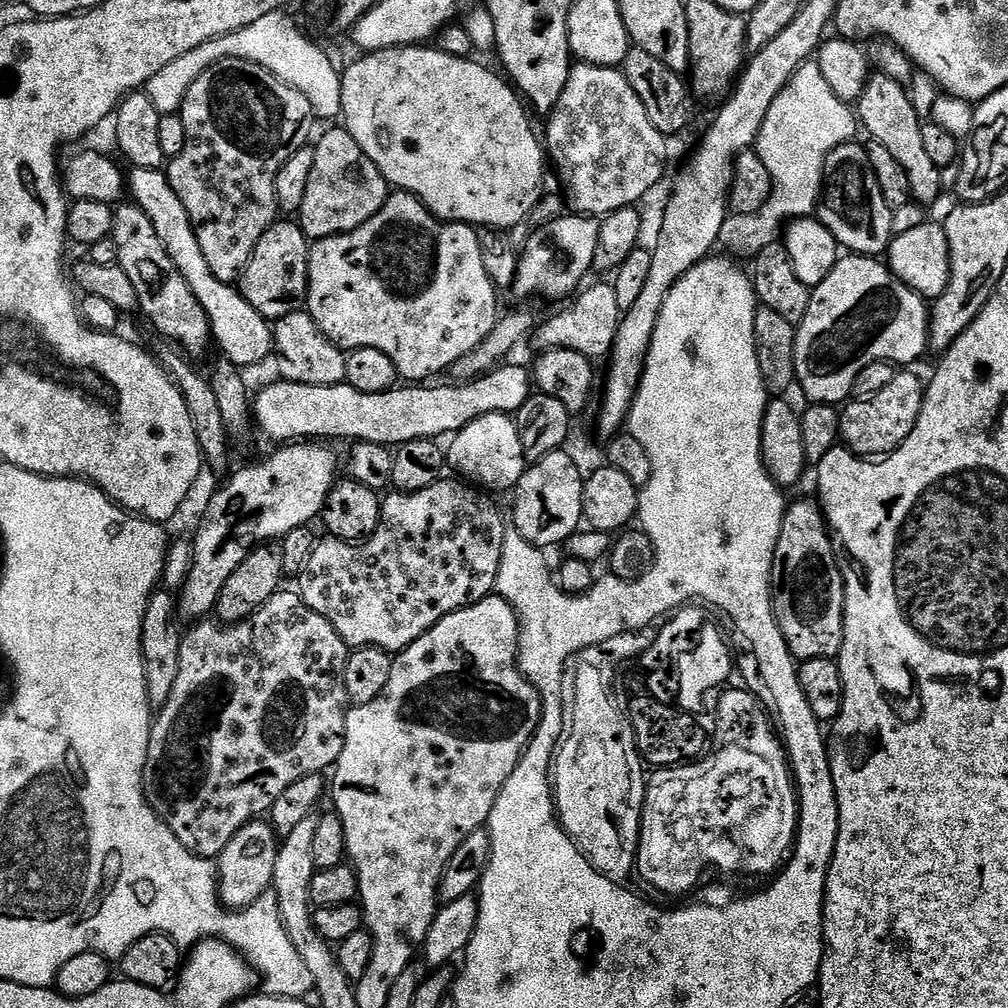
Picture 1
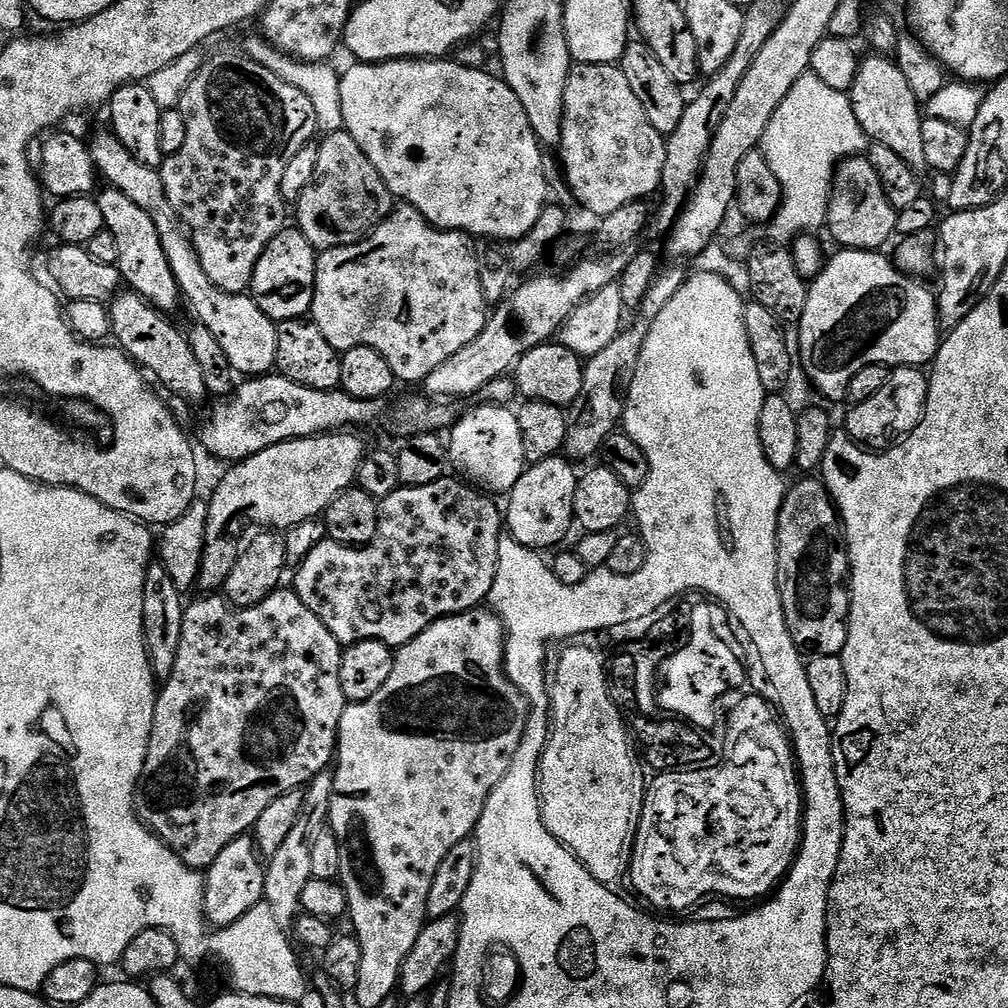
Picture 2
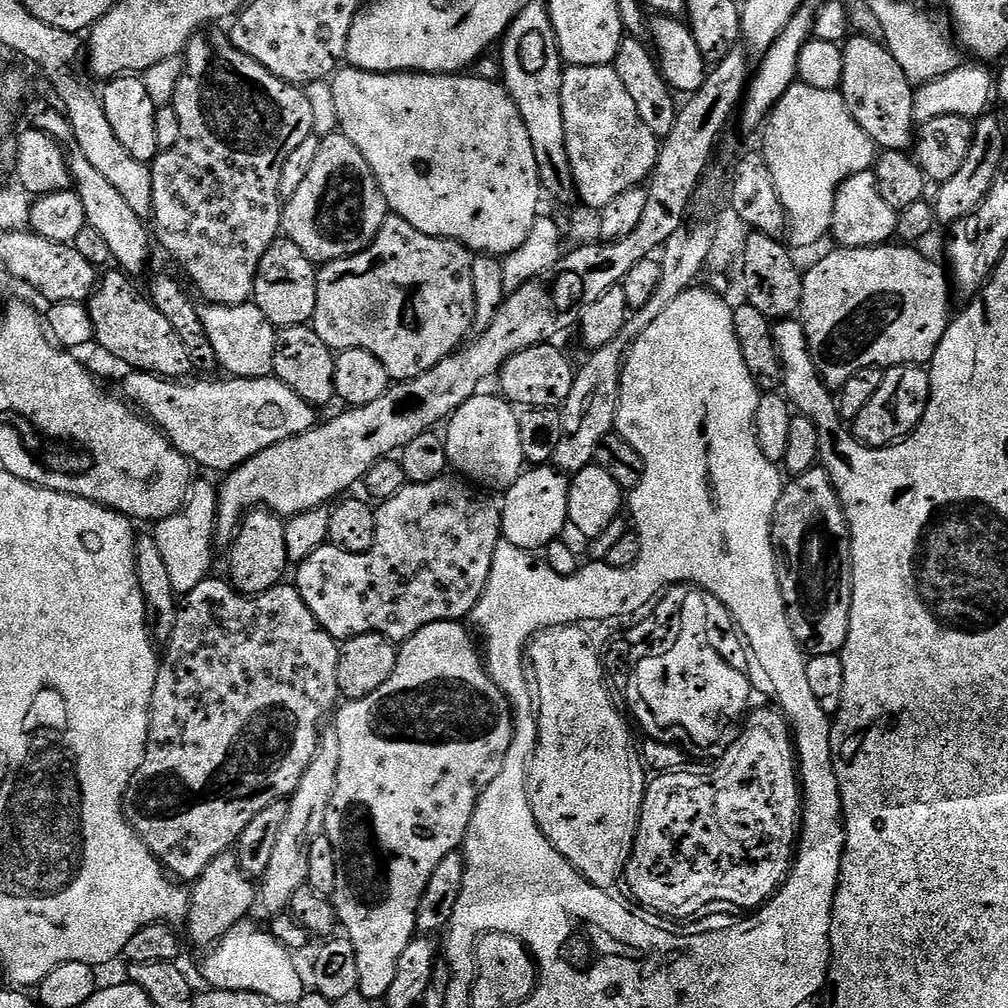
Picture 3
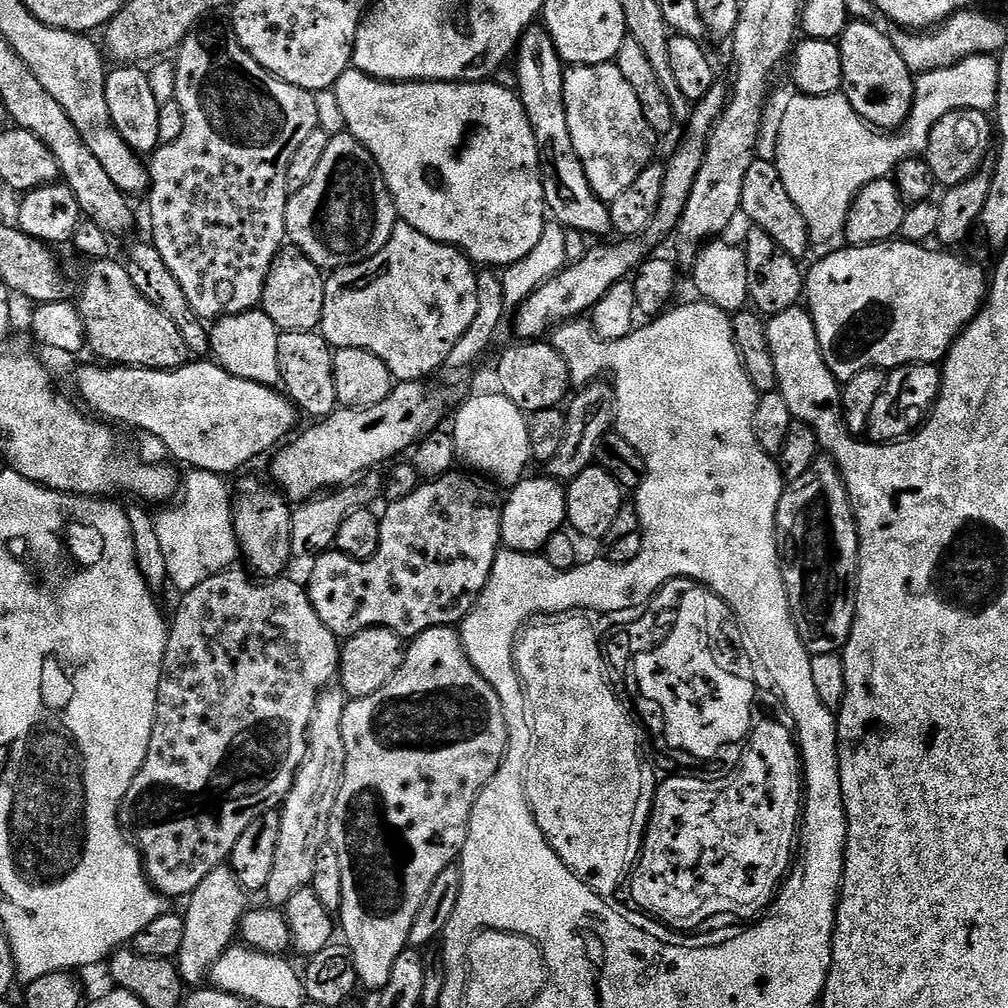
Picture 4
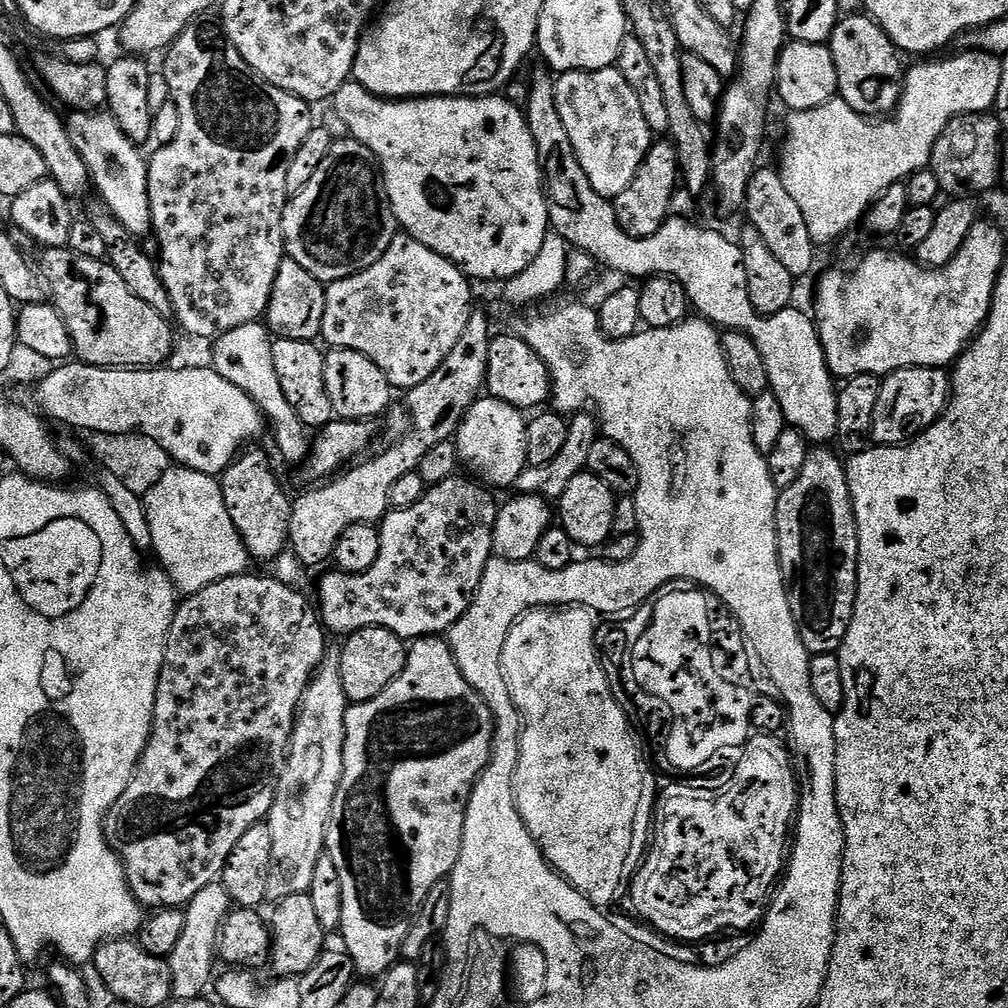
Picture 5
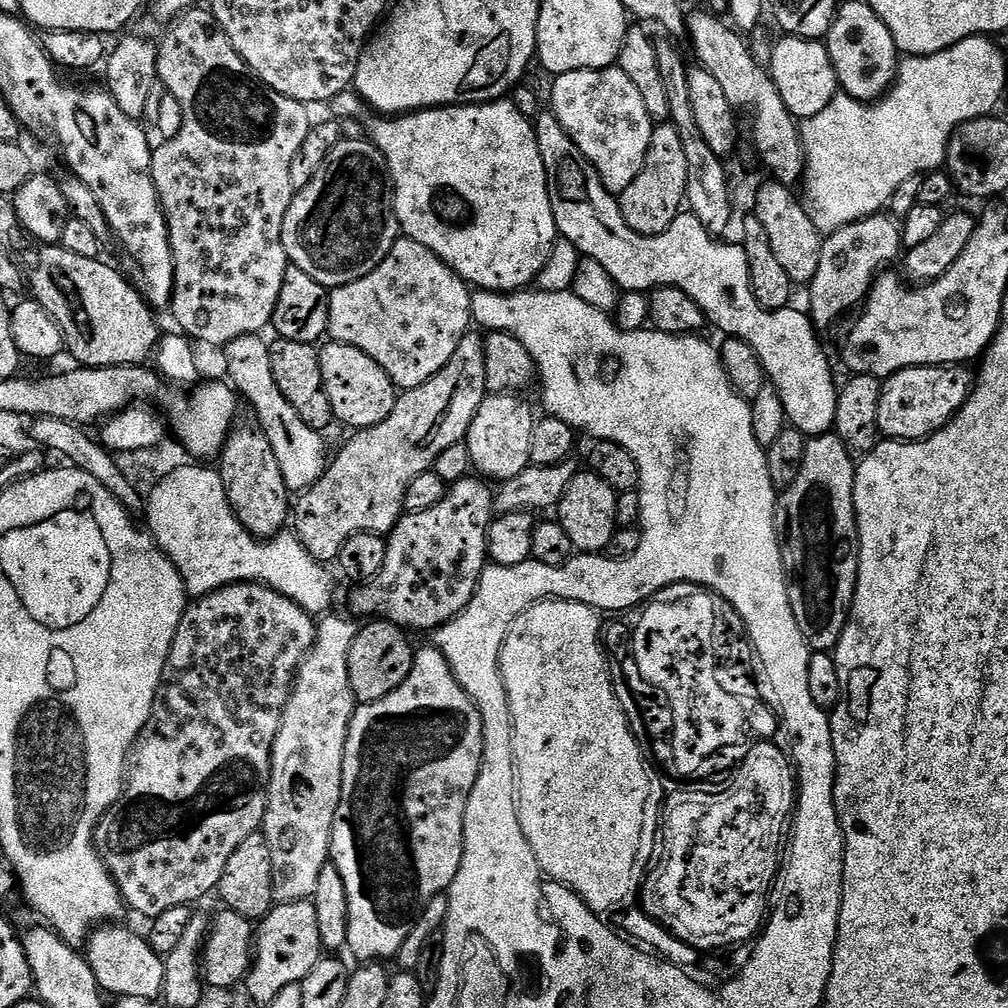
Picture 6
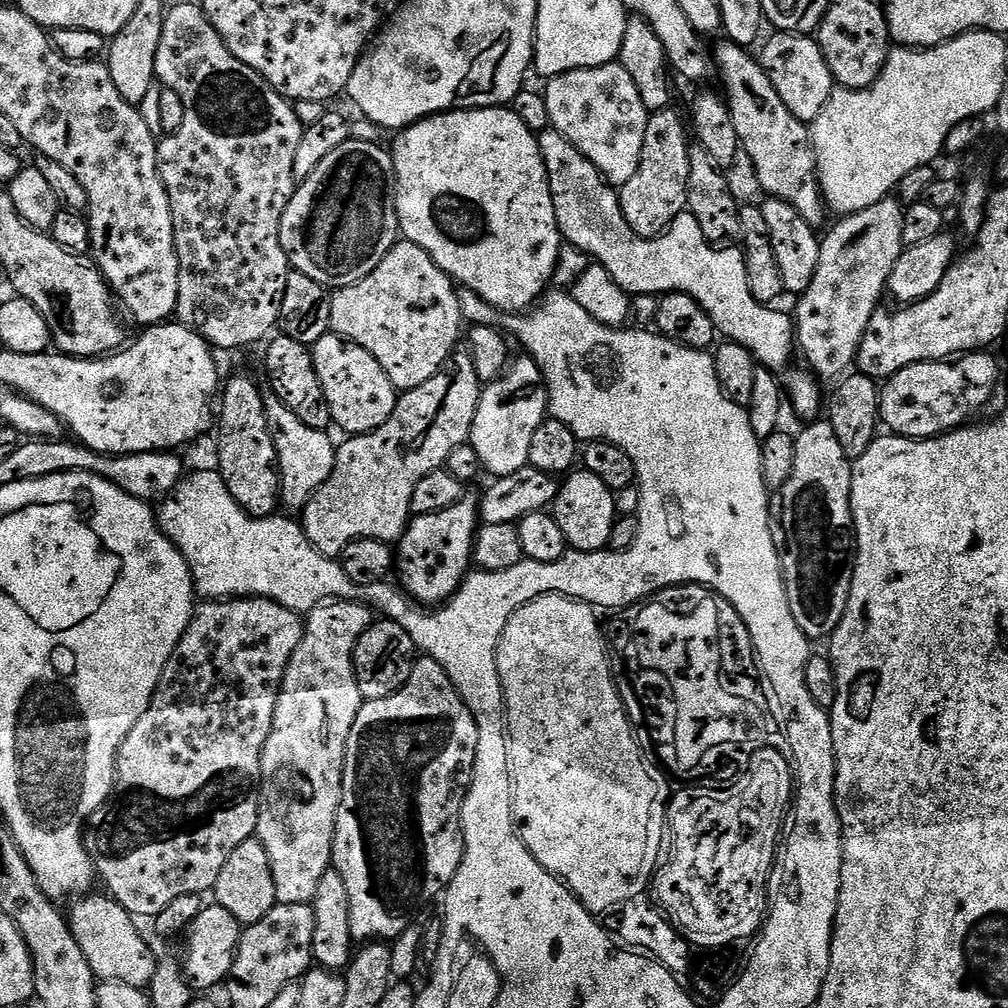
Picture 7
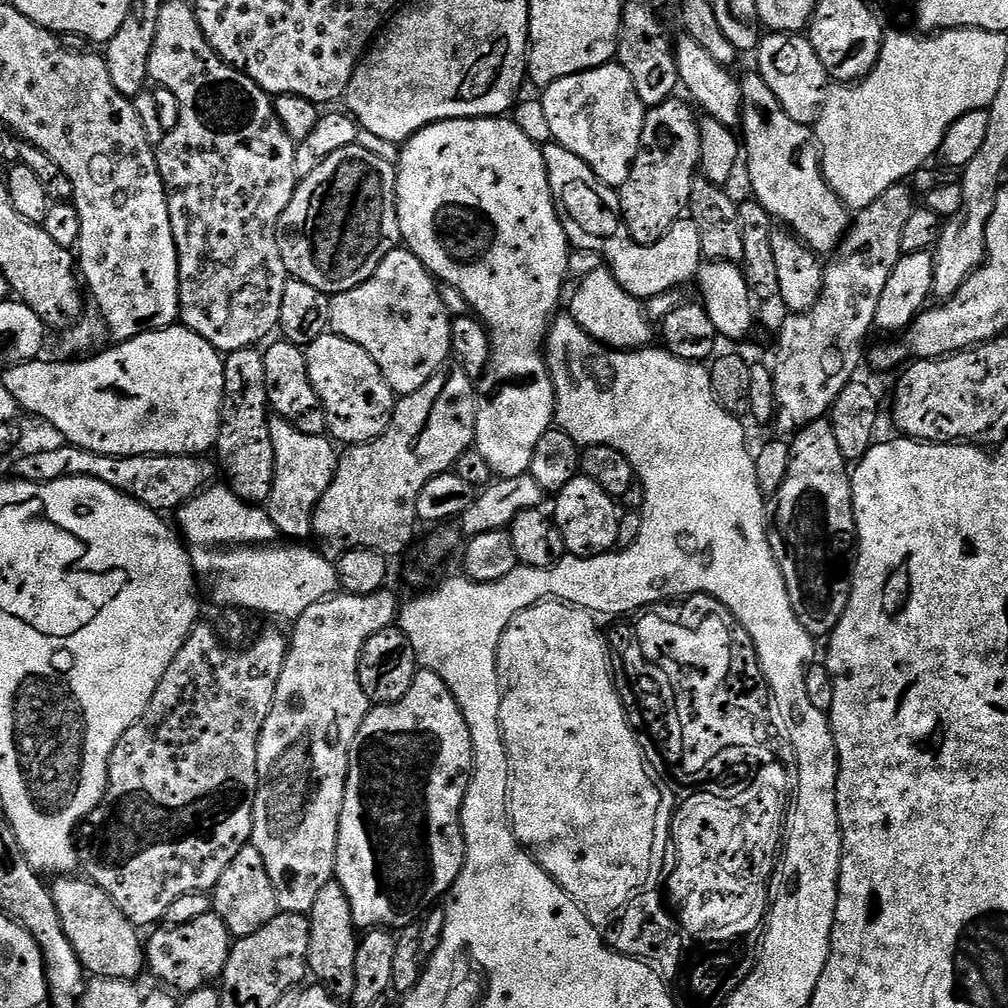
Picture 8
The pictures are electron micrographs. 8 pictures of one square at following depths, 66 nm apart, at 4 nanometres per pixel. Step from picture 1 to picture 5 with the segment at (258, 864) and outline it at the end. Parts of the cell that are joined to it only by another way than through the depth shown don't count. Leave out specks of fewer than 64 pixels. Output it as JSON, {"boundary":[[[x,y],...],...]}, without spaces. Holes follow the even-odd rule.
{"boundary":[[[220,882],[202,886],[202,890],[198,890],[198,894],[190,898],[190,902],[184,908],[186,927],[182,929],[182,939],[166,958],[172,975],[172,994],[175,999],[199,1000],[207,993],[204,992],[207,988],[209,991],[213,987],[212,971],[215,970],[216,964],[218,965],[220,931],[233,907],[230,894]]]}

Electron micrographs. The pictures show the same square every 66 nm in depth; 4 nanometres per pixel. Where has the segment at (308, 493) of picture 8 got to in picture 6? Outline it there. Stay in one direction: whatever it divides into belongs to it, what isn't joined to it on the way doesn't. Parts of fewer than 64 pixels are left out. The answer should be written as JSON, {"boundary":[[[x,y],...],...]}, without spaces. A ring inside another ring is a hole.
{"boundary":[[[260,334],[243,336],[234,338],[234,342],[226,345],[223,352],[224,364],[228,367],[229,378],[227,377],[227,379],[230,381],[231,387],[243,399],[245,396],[249,406],[256,411],[255,423],[266,434],[266,438],[270,438],[270,447],[274,449],[274,458],[278,458],[278,466],[282,466],[282,478],[286,478],[289,493],[299,494],[305,492],[310,486],[314,486],[314,482],[318,482],[318,478],[322,478],[324,469],[330,463],[330,452],[324,449],[323,439],[325,437],[321,433],[315,432],[310,426],[306,426],[306,422],[302,422],[302,418],[298,418],[294,406],[290,406],[290,402],[286,402],[286,398],[282,398],[282,390],[278,390],[278,382],[274,382],[274,370],[270,366],[270,344],[269,341],[264,341],[264,338]]]}

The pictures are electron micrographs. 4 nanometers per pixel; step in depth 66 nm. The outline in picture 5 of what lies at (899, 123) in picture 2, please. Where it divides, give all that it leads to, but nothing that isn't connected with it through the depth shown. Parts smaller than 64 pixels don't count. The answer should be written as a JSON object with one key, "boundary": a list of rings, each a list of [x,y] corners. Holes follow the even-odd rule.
{"boundary":[[[867,14],[845,15],[832,31],[830,47],[834,66],[838,70],[836,90],[839,99],[869,118],[880,118],[895,112],[900,105],[906,68],[900,65],[901,53],[879,24]]]}

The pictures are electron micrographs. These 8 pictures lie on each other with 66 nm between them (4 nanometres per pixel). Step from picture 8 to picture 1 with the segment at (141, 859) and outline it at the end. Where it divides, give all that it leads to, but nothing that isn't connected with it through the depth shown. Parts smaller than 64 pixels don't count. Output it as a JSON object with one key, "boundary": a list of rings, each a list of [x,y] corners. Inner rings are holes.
{"boundary":[[[281,590],[276,592],[261,608],[250,618],[246,618],[241,624],[222,624],[215,618],[205,618],[193,623],[192,628],[183,633],[180,641],[180,657],[178,658],[178,678],[170,690],[170,698],[166,706],[159,709],[158,715],[152,722],[150,734],[150,746],[146,754],[146,766],[144,767],[144,797],[152,811],[159,814],[166,826],[190,850],[195,856],[209,858],[219,857],[226,842],[242,830],[252,820],[271,813],[274,802],[278,802],[278,794],[282,794],[289,786],[294,786],[298,778],[318,776],[327,773],[337,762],[342,754],[344,735],[346,734],[346,718],[348,717],[349,702],[346,694],[346,682],[344,671],[350,651],[348,643],[310,606],[306,606],[303,596],[299,591]]]}

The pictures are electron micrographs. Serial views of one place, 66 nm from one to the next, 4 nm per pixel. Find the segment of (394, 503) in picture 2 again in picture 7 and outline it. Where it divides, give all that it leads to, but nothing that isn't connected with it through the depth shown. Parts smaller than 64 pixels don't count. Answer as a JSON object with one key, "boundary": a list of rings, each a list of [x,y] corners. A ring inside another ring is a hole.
{"boundary":[[[472,494],[465,495],[464,499],[450,506],[450,510],[440,510],[438,514],[412,516],[394,548],[394,572],[397,577],[400,575],[399,587],[421,606],[447,604],[470,575],[470,569],[474,564],[474,541],[481,524],[480,505],[477,497],[472,497]]]}

